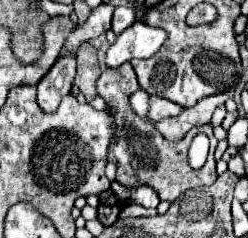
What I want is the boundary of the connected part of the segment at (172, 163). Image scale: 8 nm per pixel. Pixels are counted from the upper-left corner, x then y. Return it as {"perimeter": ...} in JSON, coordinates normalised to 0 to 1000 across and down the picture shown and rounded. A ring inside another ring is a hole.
{"perimeter":[[[500,265],[468,290],[427,290],[411,298],[395,349],[387,349],[387,391],[435,424],[435,450],[427,466],[452,483],[460,500],[460,592],[444,601],[444,668],[468,685],[476,702],[476,735],[468,735],[468,761],[500,786],[556,786],[556,777],[597,777],[613,786],[653,845],[702,845],[718,836],[718,819],[734,819],[742,803],[758,794],[782,794],[782,786],[839,786],[871,761],[871,676],[863,676],[863,626],[871,626],[871,576],[855,567],[855,517],[831,517],[831,525],[806,525],[806,534],[782,534],[774,550],[758,550],[742,567],[742,584],[694,601],[694,592],[669,592],[629,542],[621,542],[621,517],[605,500],[581,500],[581,492],[556,492],[516,416],[540,382],[556,382],[556,340],[548,340],[548,307],[532,290],[524,265]],[[790,559],[831,559],[847,576],[847,651],[839,651],[839,685],[806,710],[806,718],[782,718],[766,710],[758,693],[758,668],[750,668],[750,643],[758,643],[758,618],[766,618],[766,592],[782,584]]]}

